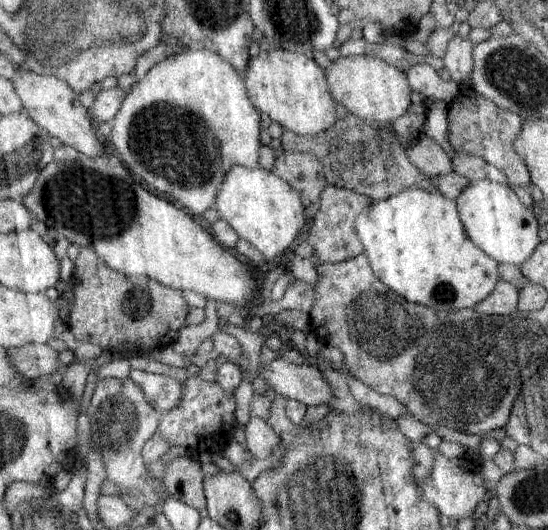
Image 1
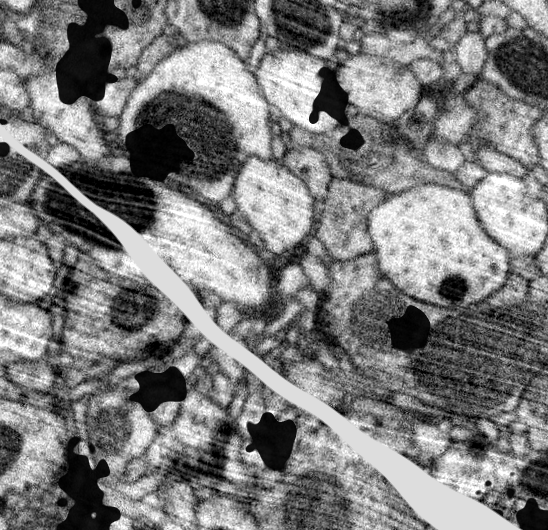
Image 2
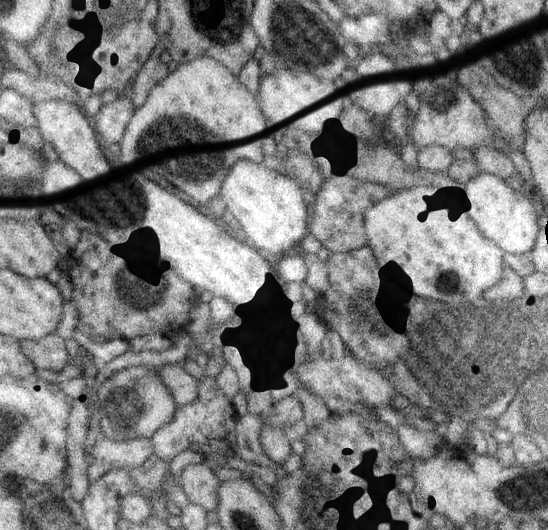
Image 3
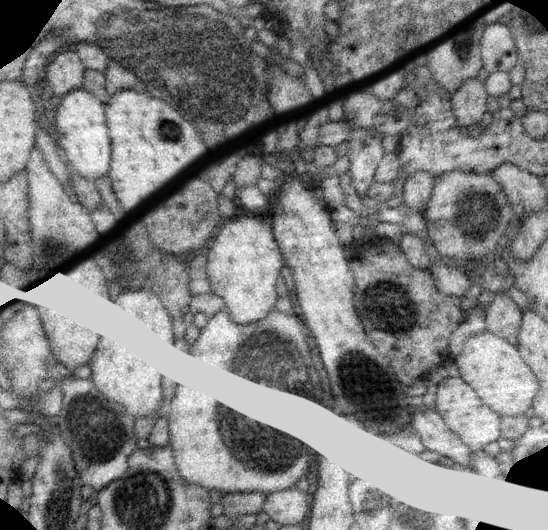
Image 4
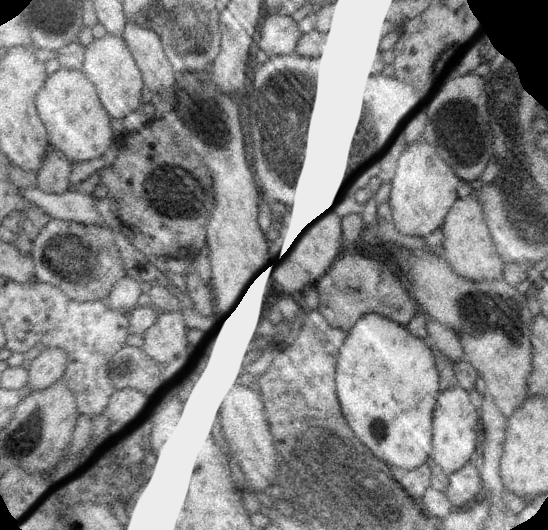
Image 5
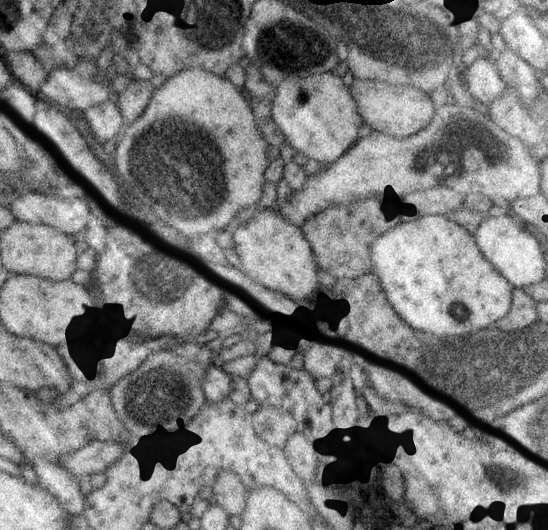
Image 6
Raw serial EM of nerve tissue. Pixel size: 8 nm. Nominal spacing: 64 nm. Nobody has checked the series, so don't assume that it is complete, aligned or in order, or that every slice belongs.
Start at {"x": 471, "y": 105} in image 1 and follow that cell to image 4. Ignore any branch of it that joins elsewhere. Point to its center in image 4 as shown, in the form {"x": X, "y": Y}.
{"x": 11, "y": 200}

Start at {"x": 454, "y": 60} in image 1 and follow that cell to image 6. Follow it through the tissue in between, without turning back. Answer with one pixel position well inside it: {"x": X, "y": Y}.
{"x": 482, "y": 79}

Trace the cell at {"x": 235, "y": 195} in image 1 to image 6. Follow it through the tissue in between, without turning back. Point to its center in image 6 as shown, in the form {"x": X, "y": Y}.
{"x": 275, "y": 254}

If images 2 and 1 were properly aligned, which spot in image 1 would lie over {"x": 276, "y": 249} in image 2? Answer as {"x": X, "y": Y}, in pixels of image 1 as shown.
{"x": 270, "y": 257}

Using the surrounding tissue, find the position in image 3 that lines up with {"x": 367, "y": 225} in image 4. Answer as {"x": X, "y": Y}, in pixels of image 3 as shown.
{"x": 209, "y": 330}

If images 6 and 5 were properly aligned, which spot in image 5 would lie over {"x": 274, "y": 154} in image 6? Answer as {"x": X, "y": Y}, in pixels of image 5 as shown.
{"x": 375, "y": 188}

